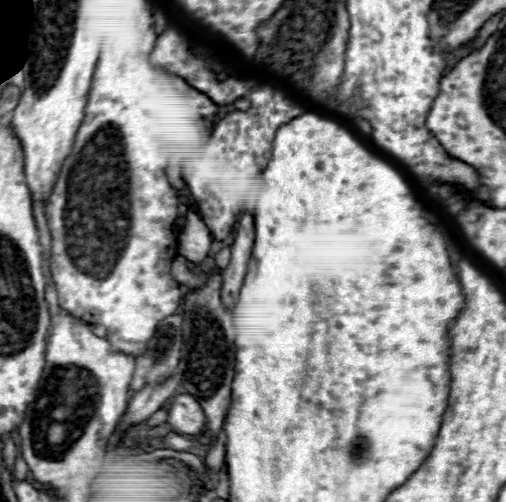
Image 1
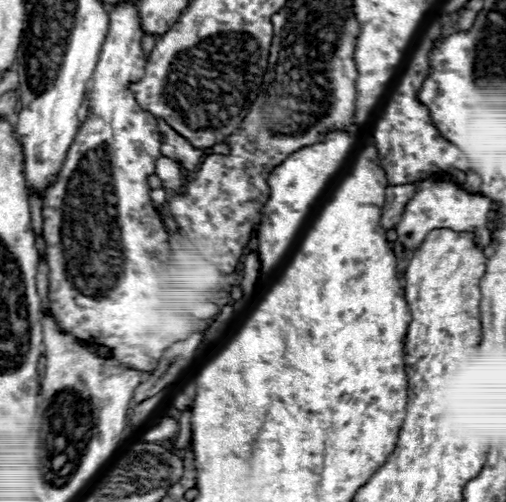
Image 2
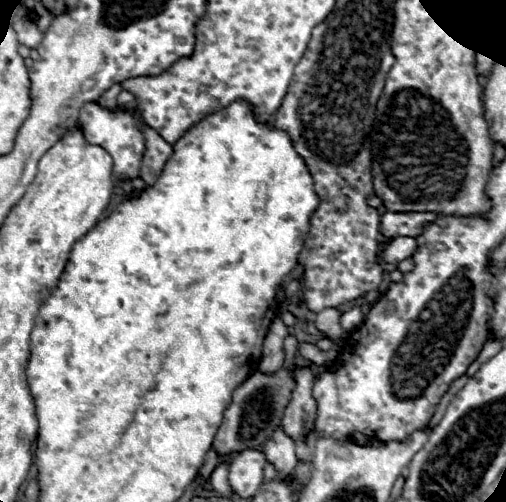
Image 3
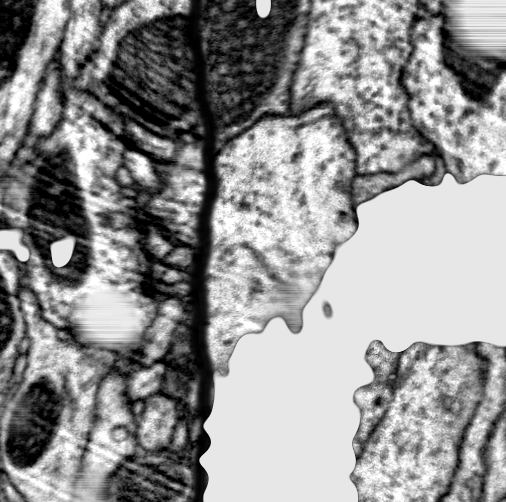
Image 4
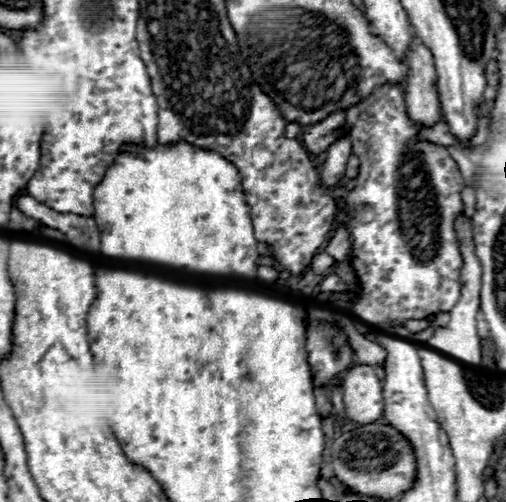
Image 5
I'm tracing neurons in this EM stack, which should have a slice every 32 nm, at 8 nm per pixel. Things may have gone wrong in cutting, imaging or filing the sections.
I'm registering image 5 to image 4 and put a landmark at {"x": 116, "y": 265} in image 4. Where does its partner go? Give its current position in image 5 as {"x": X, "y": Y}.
{"x": 379, "y": 258}

